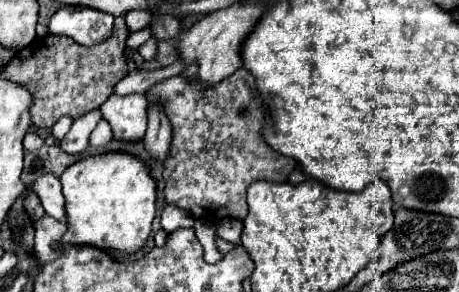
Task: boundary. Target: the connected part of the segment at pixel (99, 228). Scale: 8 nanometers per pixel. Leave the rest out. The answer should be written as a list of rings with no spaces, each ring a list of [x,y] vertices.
[[[126,153],[92,155],[70,165],[60,175],[60,181],[62,193],[66,197],[68,231],[57,244],[94,245],[98,249],[116,249],[124,255],[132,255],[146,247],[146,241],[152,233],[152,221],[156,215],[156,181],[150,177],[148,167],[140,159]]]

